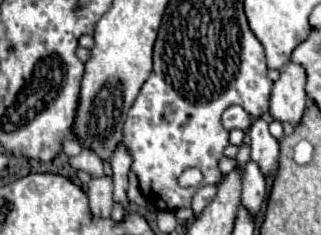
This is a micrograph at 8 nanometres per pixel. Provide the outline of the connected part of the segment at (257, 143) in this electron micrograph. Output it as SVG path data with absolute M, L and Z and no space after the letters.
M254 120L250 126L250 146L252 146L252 162L258 164L262 174L268 178L278 170L280 146L278 140L268 132L268 124L264 120Z

